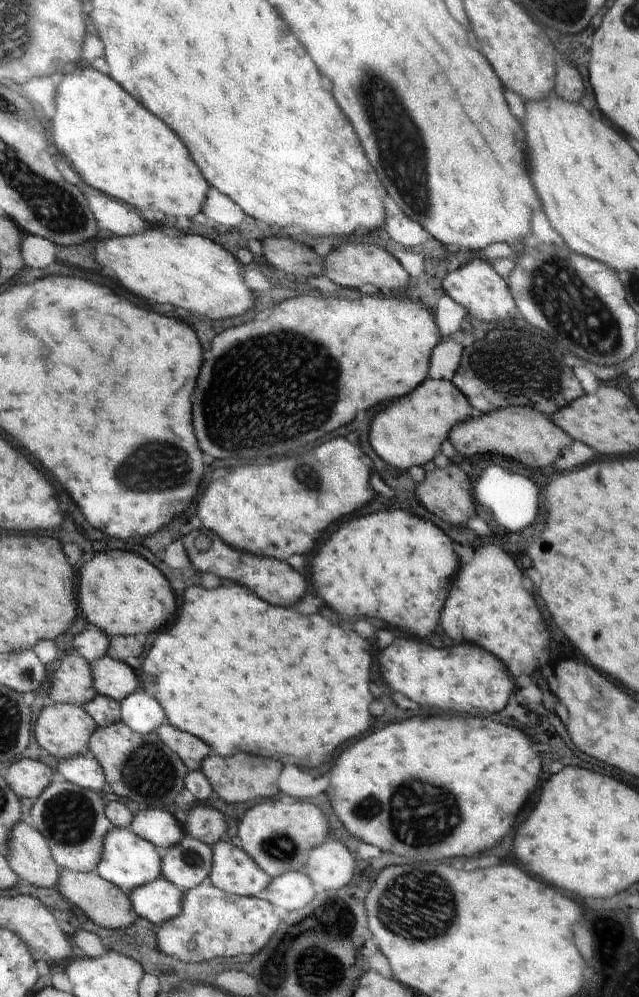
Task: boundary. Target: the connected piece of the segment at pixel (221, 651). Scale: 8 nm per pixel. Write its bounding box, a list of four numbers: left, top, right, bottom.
[141,584,374,768]

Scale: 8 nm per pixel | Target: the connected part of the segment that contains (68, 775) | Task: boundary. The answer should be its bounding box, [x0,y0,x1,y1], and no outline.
[57,754,106,794]

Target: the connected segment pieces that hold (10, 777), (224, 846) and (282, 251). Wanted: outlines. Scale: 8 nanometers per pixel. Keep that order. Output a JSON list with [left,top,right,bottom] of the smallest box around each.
[[4,759,55,799],[208,839,271,897],[262,238,323,278]]

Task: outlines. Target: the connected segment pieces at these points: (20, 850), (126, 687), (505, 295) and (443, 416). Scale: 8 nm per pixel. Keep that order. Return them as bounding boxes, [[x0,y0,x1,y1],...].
[[4,822,62,889],[91,656,138,702],[442,258,516,321],[370,377,472,471]]

